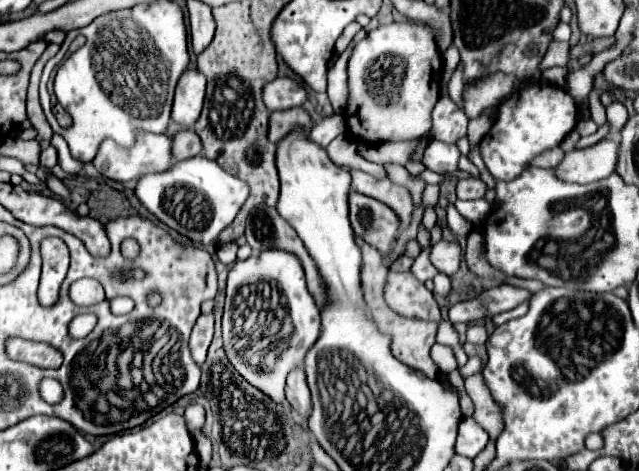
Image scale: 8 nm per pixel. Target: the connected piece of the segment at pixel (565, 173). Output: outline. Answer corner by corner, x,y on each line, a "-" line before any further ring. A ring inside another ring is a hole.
602,139
592,147
570,151
556,167
556,175
570,183
594,183
616,171
620,143

